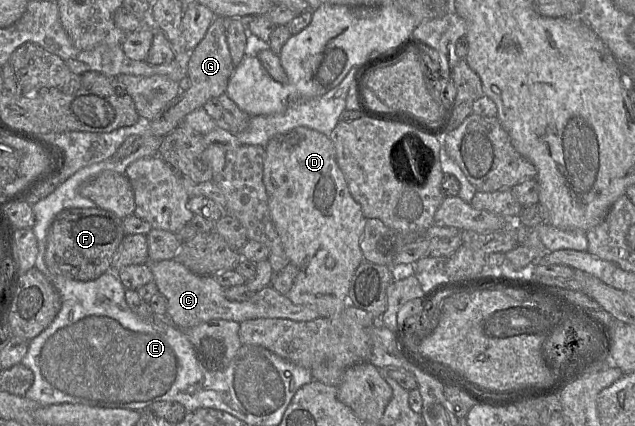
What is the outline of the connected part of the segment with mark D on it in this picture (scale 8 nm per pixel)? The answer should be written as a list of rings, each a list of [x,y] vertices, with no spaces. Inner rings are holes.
[[[300,126],[286,133],[274,136],[272,139],[269,140],[269,142],[264,148],[265,156],[263,165],[263,182],[268,196],[268,206],[271,218],[274,223],[274,227],[281,239],[284,251],[290,260],[290,263],[294,264],[298,269],[298,275],[294,281],[294,284],[289,293],[285,296],[296,305],[306,305],[312,309],[315,309],[320,315],[319,318],[330,318],[333,316],[339,316],[343,311],[344,307],[348,305],[348,292],[351,279],[356,269],[364,260],[363,253],[360,248],[360,240],[364,231],[365,217],[363,215],[360,204],[357,203],[350,194],[344,174],[337,164],[336,152],[333,142],[331,141],[329,136],[321,132]],[[327,257],[334,258],[335,266],[333,269],[326,267],[325,259]]]

